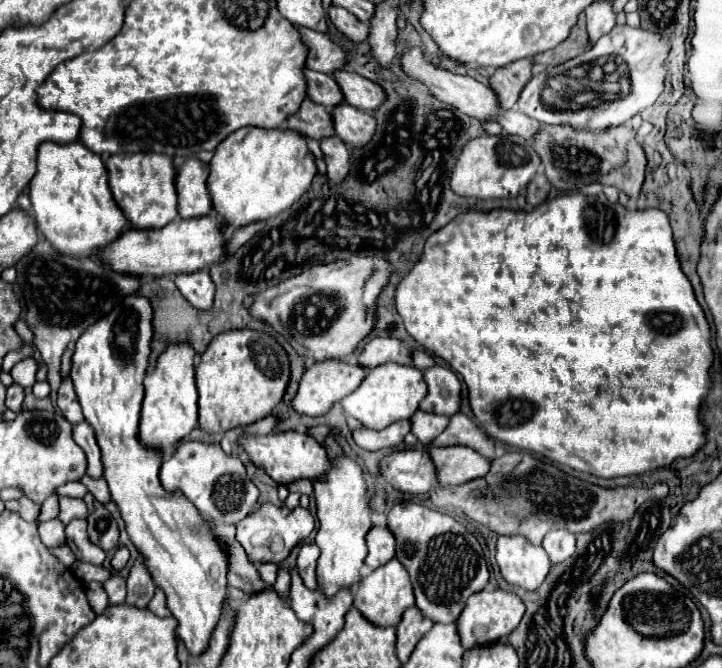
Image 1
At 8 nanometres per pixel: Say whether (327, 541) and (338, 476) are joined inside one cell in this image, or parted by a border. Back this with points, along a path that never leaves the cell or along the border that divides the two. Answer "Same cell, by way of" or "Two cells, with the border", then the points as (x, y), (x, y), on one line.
Same cell, by way of (344, 510)

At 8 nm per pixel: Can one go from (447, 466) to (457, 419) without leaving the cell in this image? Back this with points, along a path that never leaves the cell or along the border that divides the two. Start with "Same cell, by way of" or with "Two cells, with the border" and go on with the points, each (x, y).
Two cells, with the border (429, 449), (464, 445), (477, 450), (486, 458), (491, 459)

